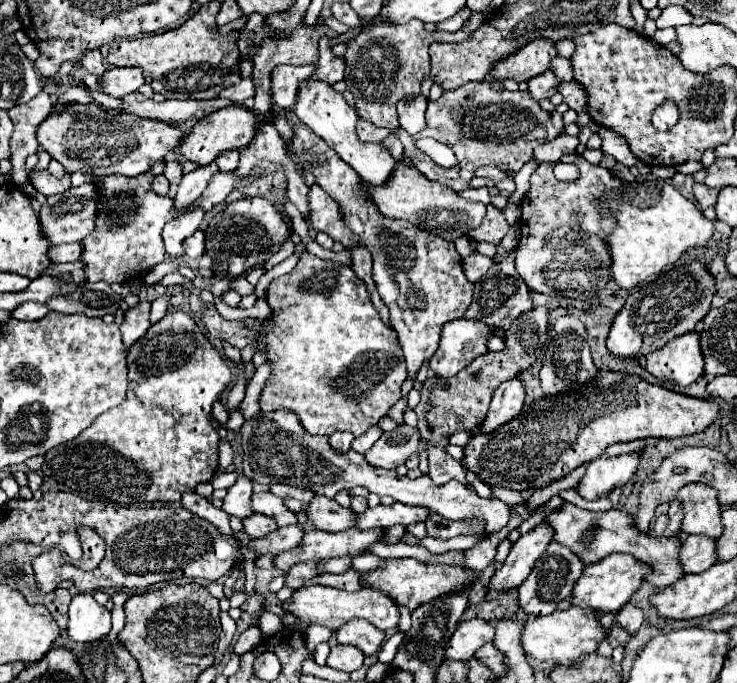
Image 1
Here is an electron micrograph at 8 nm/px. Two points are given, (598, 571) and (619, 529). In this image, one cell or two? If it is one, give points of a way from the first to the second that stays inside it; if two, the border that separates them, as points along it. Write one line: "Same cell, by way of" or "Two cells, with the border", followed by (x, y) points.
Two cells, with the border (584, 565), (598, 562), (612, 553), (631, 554), (631, 556), (634, 556), (637, 560), (644, 562), (648, 566), (649, 573), (646, 575), (645, 580)

